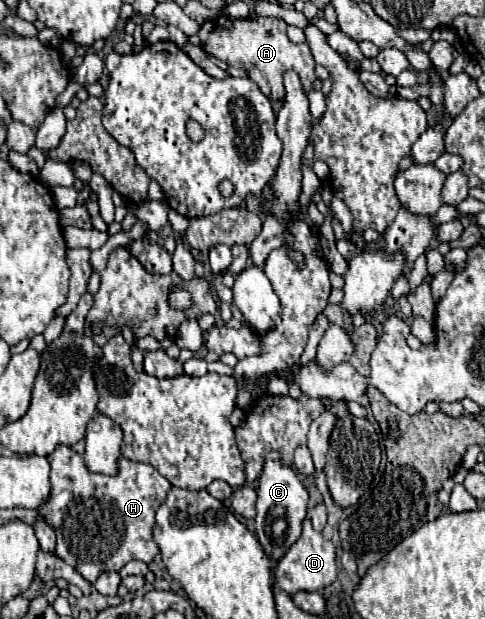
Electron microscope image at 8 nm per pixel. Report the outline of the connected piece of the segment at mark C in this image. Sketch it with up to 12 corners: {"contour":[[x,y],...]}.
{"contour":[[268,454],[254,530],[278,562],[302,534],[308,492]]}

